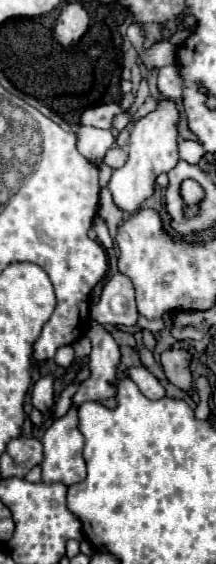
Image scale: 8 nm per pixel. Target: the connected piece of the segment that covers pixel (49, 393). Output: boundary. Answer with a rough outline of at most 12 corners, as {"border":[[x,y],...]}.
{"border":[[41,377],[31,389],[33,407],[47,413],[55,405],[53,377]]}

